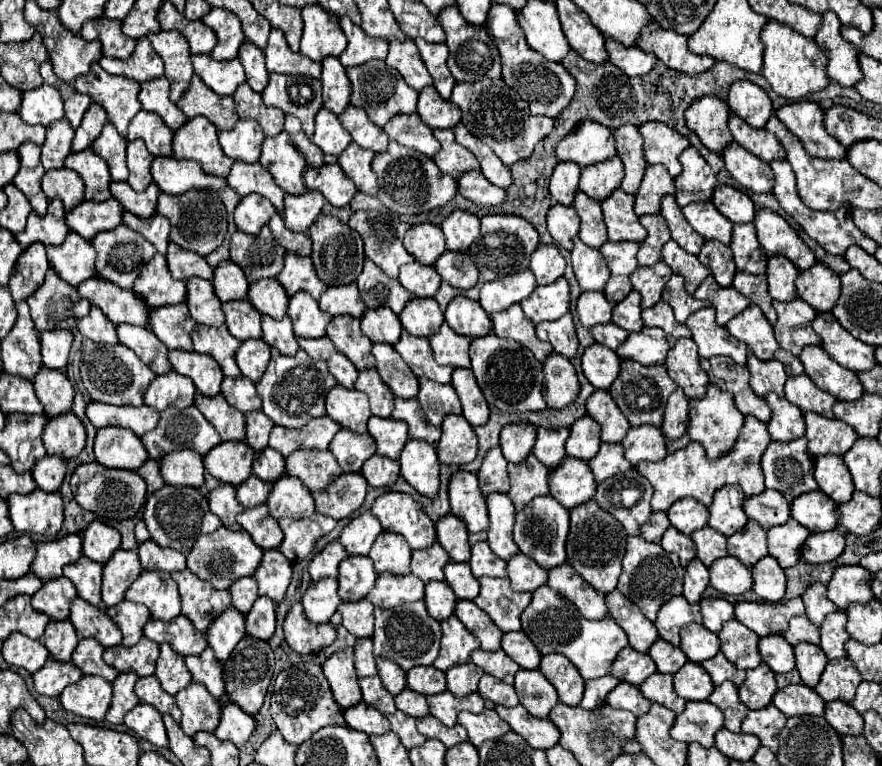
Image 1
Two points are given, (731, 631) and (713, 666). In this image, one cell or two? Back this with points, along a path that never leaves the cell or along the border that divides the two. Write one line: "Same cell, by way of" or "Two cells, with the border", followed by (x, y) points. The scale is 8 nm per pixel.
Two cells, with the border (720, 651), (734, 666), (739, 666), (742, 670), (746, 671)

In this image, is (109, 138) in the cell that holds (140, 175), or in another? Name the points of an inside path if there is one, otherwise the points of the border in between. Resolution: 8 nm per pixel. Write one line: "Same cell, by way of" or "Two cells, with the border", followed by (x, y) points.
Two cells, with the border (127, 181), (129, 176), (129, 170), (126, 164), (126, 152), (129, 141)

